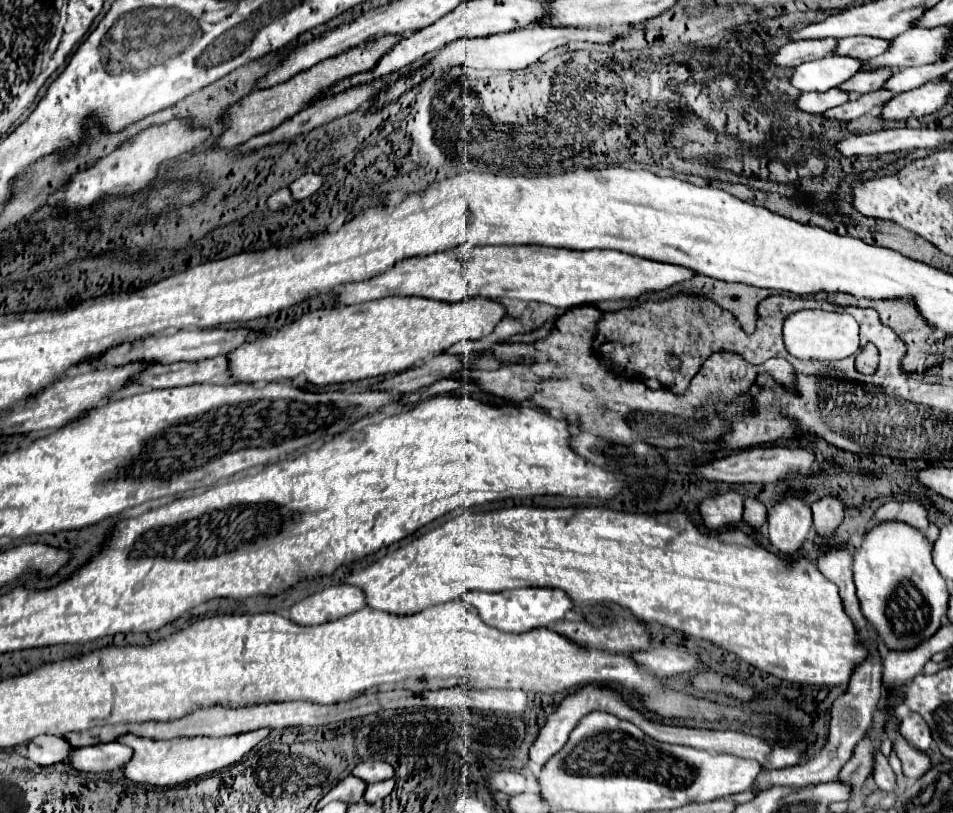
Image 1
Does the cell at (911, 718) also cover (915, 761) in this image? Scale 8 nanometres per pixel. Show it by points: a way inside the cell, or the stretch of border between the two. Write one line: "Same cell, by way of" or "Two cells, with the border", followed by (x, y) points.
Two cells, with the border (898, 729), (899, 734), (912, 747), (914, 747), (914, 749), (917, 749), (921, 752), (930, 753)

